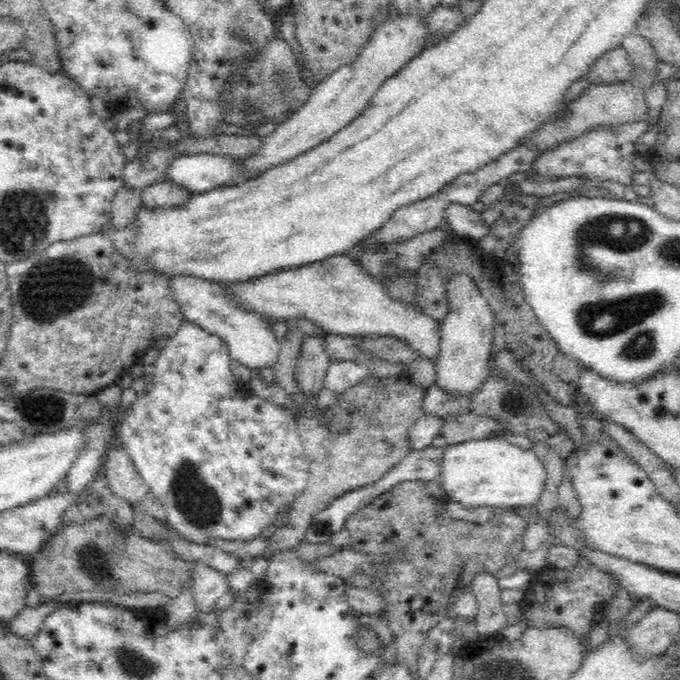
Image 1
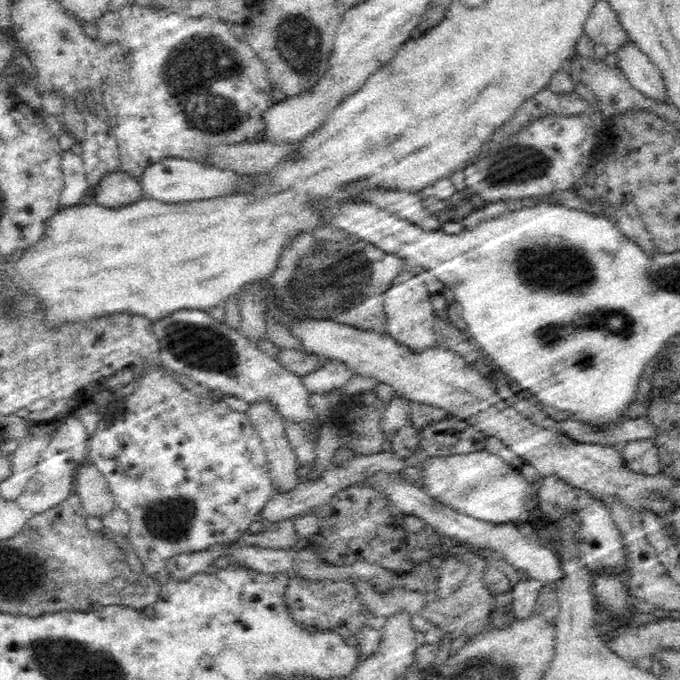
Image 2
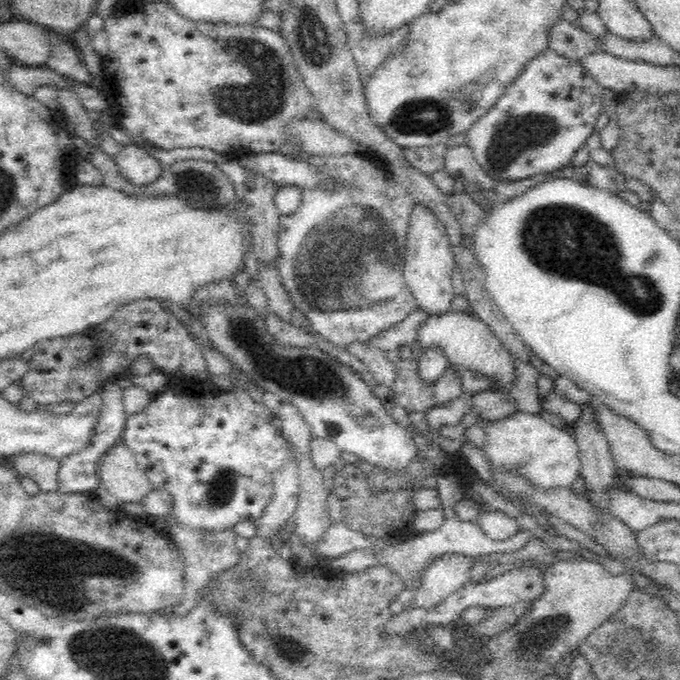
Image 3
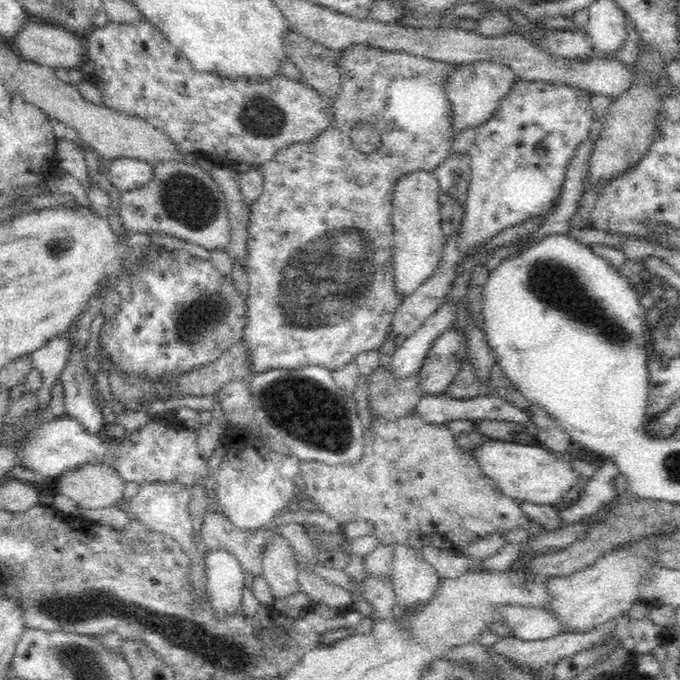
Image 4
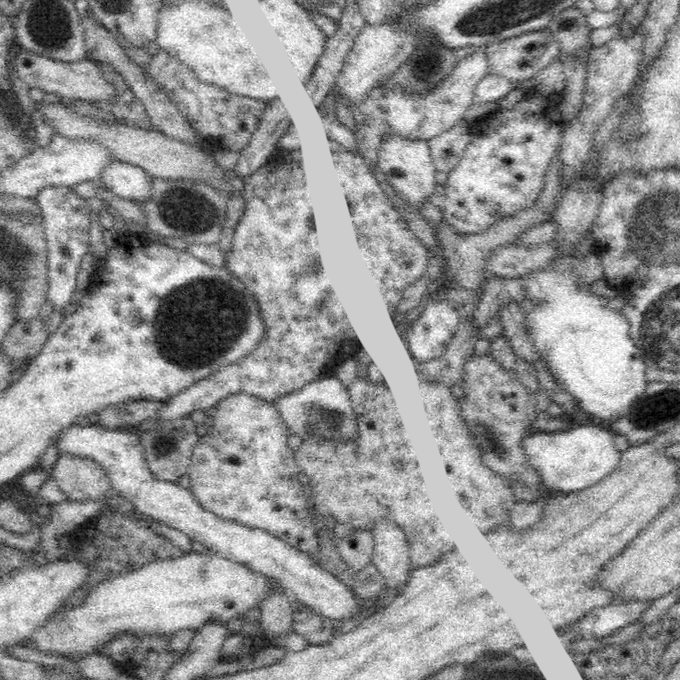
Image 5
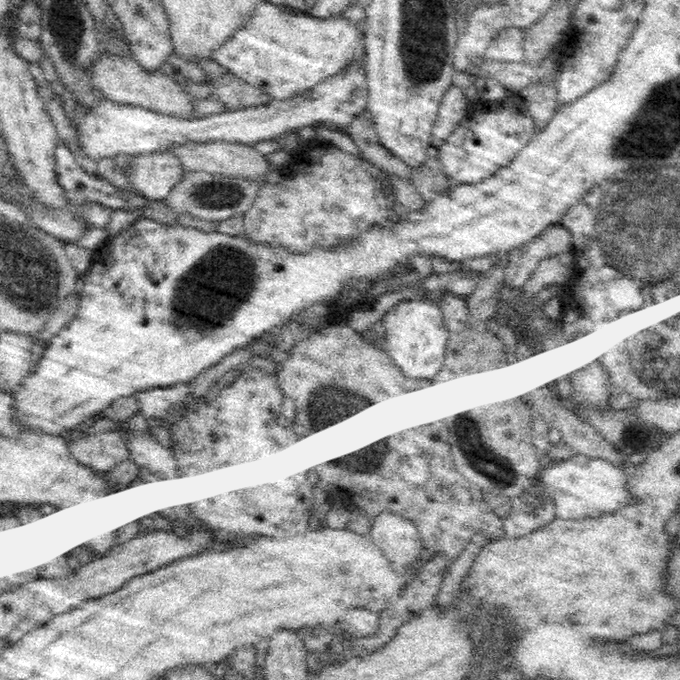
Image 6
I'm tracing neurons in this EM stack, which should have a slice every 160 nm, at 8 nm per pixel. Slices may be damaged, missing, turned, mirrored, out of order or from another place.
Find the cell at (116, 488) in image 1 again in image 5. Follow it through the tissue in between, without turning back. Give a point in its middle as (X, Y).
(81, 477)

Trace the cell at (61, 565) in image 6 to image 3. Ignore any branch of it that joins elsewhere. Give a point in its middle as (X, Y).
(45, 469)

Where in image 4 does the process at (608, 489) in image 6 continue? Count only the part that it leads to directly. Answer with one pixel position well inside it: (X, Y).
(533, 472)

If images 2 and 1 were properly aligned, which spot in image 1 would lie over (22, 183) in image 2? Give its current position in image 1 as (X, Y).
(74, 167)

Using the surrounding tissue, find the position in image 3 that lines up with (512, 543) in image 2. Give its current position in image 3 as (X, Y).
(543, 512)

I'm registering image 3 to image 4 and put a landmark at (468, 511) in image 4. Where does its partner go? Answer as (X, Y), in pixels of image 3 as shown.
(504, 489)

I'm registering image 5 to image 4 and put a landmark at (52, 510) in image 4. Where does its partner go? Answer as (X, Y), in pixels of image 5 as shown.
(44, 515)

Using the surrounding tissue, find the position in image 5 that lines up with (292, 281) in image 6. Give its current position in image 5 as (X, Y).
(284, 311)

